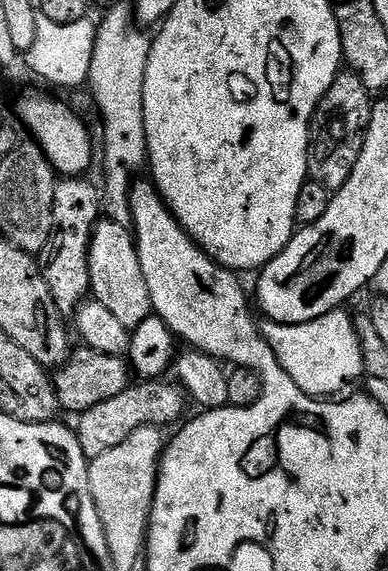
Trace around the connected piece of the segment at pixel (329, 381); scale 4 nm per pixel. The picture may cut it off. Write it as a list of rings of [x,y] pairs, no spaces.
[[[345,311],[328,313],[311,323],[280,325],[265,319],[260,322],[261,334],[268,339],[283,371],[291,375],[295,387],[314,399],[329,399],[349,381],[349,373],[364,374],[358,326]]]

